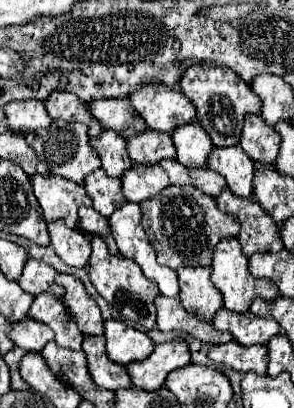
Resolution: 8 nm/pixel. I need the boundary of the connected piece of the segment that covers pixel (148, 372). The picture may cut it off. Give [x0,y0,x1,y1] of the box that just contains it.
[127,339,191,391]

